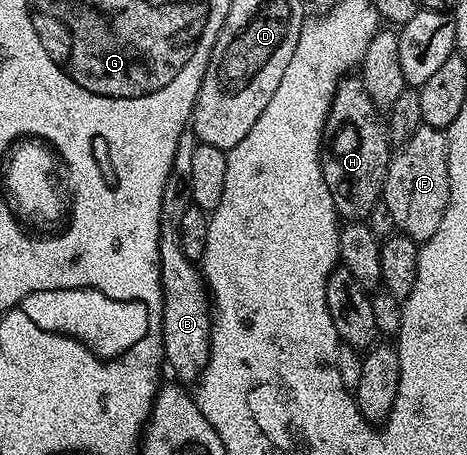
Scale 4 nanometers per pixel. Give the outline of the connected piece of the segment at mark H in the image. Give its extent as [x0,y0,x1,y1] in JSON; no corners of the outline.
[321,76,391,219]

